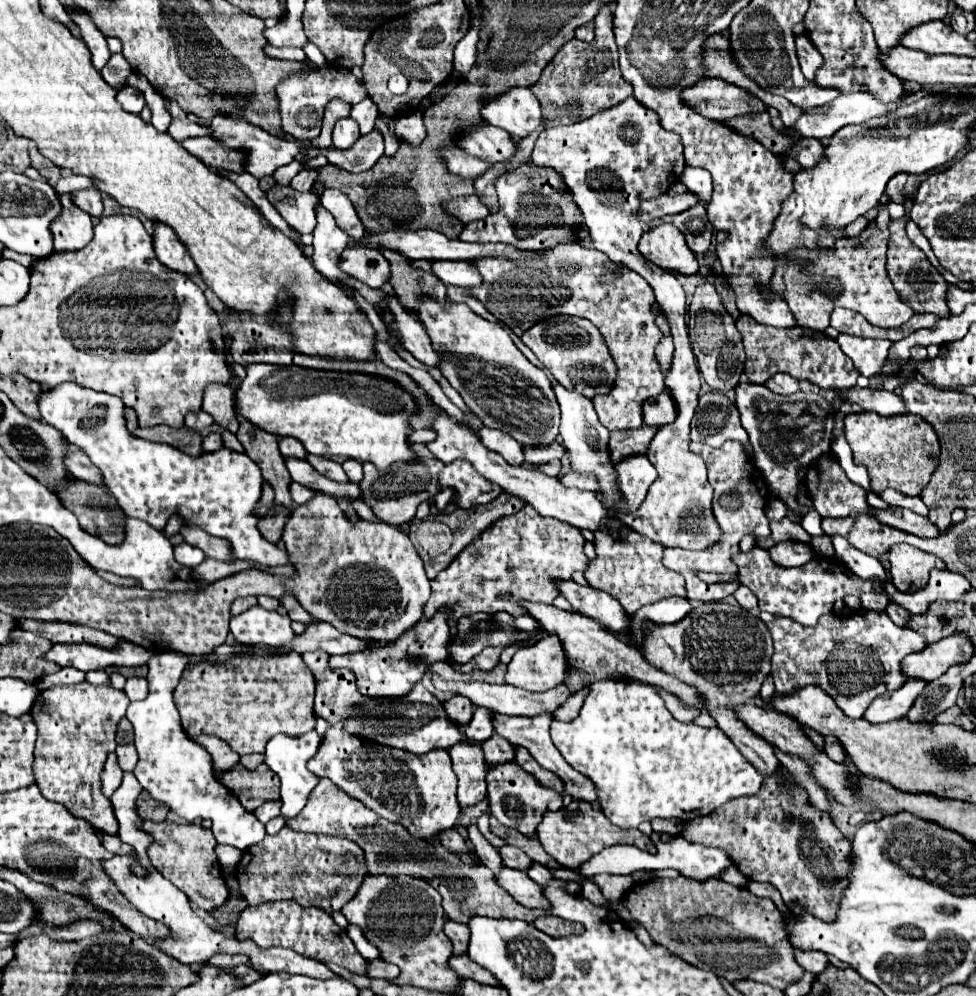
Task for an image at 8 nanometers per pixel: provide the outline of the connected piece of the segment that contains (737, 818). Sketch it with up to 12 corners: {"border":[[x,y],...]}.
{"border":[[779,765],[685,823],[785,905],[833,921],[851,841]]}

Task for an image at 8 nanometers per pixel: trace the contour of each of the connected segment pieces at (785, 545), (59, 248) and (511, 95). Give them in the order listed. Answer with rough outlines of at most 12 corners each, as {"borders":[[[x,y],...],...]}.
{"borders":[[[795,541],[773,545],[771,559],[783,567],[803,567],[811,547]],[[61,195],[63,213],[51,225],[53,251],[81,249],[93,219]],[[531,89],[483,95],[481,117],[515,137],[543,125]]]}

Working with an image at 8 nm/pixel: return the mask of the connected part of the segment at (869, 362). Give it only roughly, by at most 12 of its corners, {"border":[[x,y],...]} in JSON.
{"border":[[837,335],[855,369],[881,371],[891,341]]}

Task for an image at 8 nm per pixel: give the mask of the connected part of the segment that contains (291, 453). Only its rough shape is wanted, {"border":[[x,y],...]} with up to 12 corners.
{"border":[[291,437],[279,439],[283,457],[305,459],[307,451]]}

